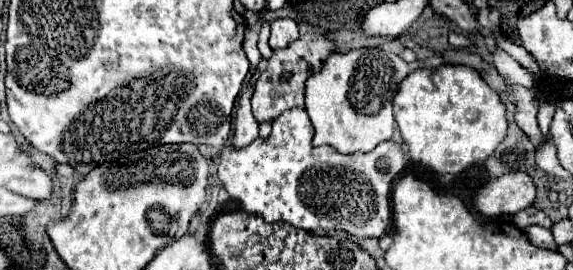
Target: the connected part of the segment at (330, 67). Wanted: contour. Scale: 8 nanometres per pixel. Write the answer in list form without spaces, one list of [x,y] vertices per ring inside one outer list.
[[[379,47],[351,49],[349,53],[333,53],[319,73],[311,75],[305,85],[305,111],[313,123],[313,145],[333,145],[339,153],[373,151],[381,141],[393,137],[393,97],[399,83],[415,69],[443,65],[441,55],[427,61],[407,63],[395,53],[385,53]]]

